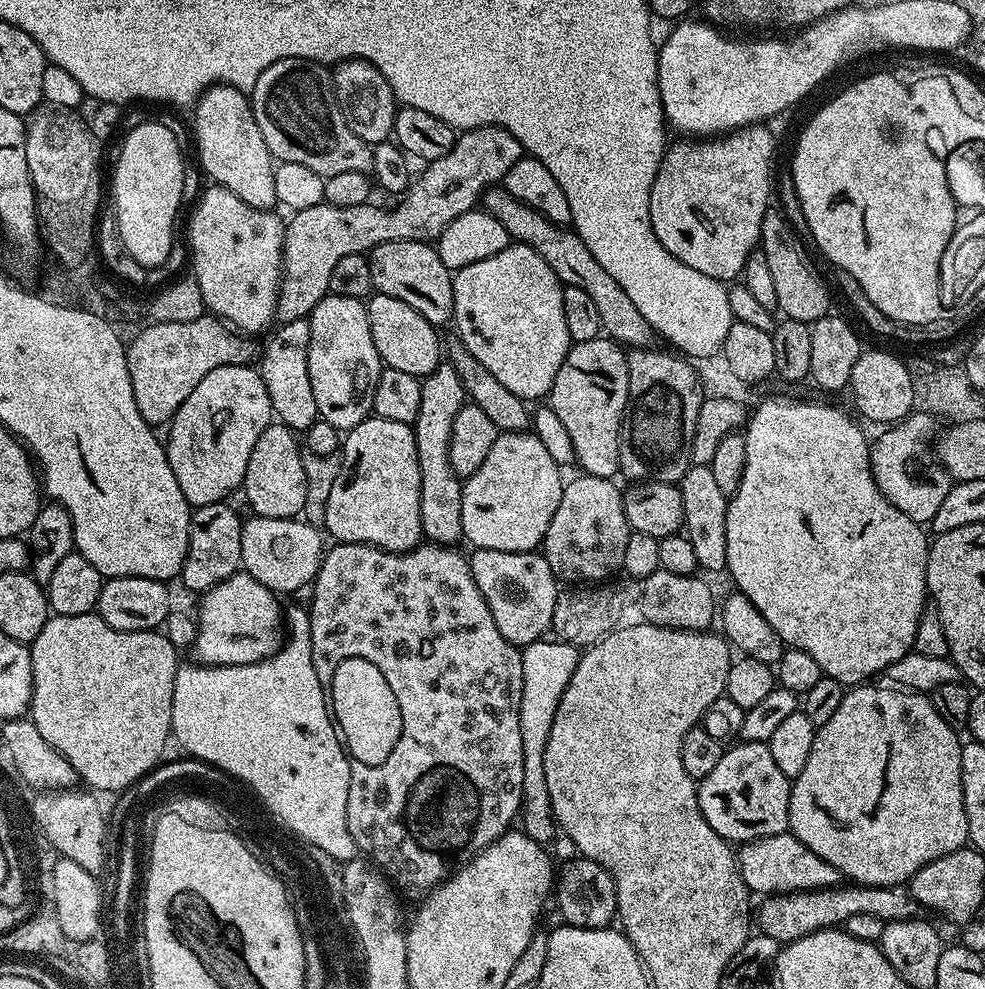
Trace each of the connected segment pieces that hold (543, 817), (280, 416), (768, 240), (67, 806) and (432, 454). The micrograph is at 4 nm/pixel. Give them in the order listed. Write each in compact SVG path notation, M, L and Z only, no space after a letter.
M538 639L521 651L524 685L522 694L518 697L518 711L522 726L522 762L524 763L524 773L522 774L522 794L524 795L522 821L524 820L524 824L522 824L522 830L532 840L543 845L549 843L548 839L551 838L553 832L555 834L558 828L552 819L550 794L546 790L546 778L544 777L546 738L550 734L550 726L554 720L558 702L581 657L581 653L574 645L548 639Z
M307 319L286 320L279 325L280 329L262 348L258 360L261 378L266 384L275 419L297 434L304 434L314 426L318 419L314 390L310 386L308 369L308 347L310 346L310 326Z
M770 210L762 218L758 248L766 254L766 266L770 266L776 308L781 312L781 317L811 326L823 316L829 315L831 308L828 307L831 306L832 300L828 297L828 288L824 285L815 262L808 257L809 249L788 224L782 211Z
M55 790L42 798L33 799L30 811L38 827L63 859L78 862L82 870L100 874L104 868L104 816L100 813L100 804L95 800L95 795L76 791Z
M444 362L423 377L420 389L422 406L418 406L418 418L414 425L420 471L420 530L429 541L456 546L464 535L462 480L450 466L450 430L458 410L466 402L464 387L452 365Z

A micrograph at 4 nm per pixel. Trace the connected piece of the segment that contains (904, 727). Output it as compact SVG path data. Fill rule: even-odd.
M872 682L849 687L838 705L838 710L831 716L830 722L816 729L814 746L810 746L810 756L806 758L806 766L802 766L802 774L798 774L791 781L788 826L792 835L798 838L798 842L814 850L818 858L834 866L834 870L838 870L841 877L847 878L853 884L866 888L895 888L907 885L913 874L922 870L922 866L946 854L954 854L954 850L968 844L966 806L962 806L962 740L956 736L959 736L957 729L951 728L939 717L931 699L923 692L882 690Z

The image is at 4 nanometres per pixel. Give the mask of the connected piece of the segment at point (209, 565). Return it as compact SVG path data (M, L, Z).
M219 500L210 506L192 508L192 521L188 523L188 553L179 579L195 594L208 592L218 582L241 571L242 517L231 508L231 503Z

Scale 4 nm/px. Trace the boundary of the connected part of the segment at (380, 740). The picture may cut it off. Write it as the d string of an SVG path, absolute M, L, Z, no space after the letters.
M362 660L338 662L334 686L328 686L325 692L330 692L328 710L348 764L376 764L384 760L398 736L400 716L390 688L374 666Z

